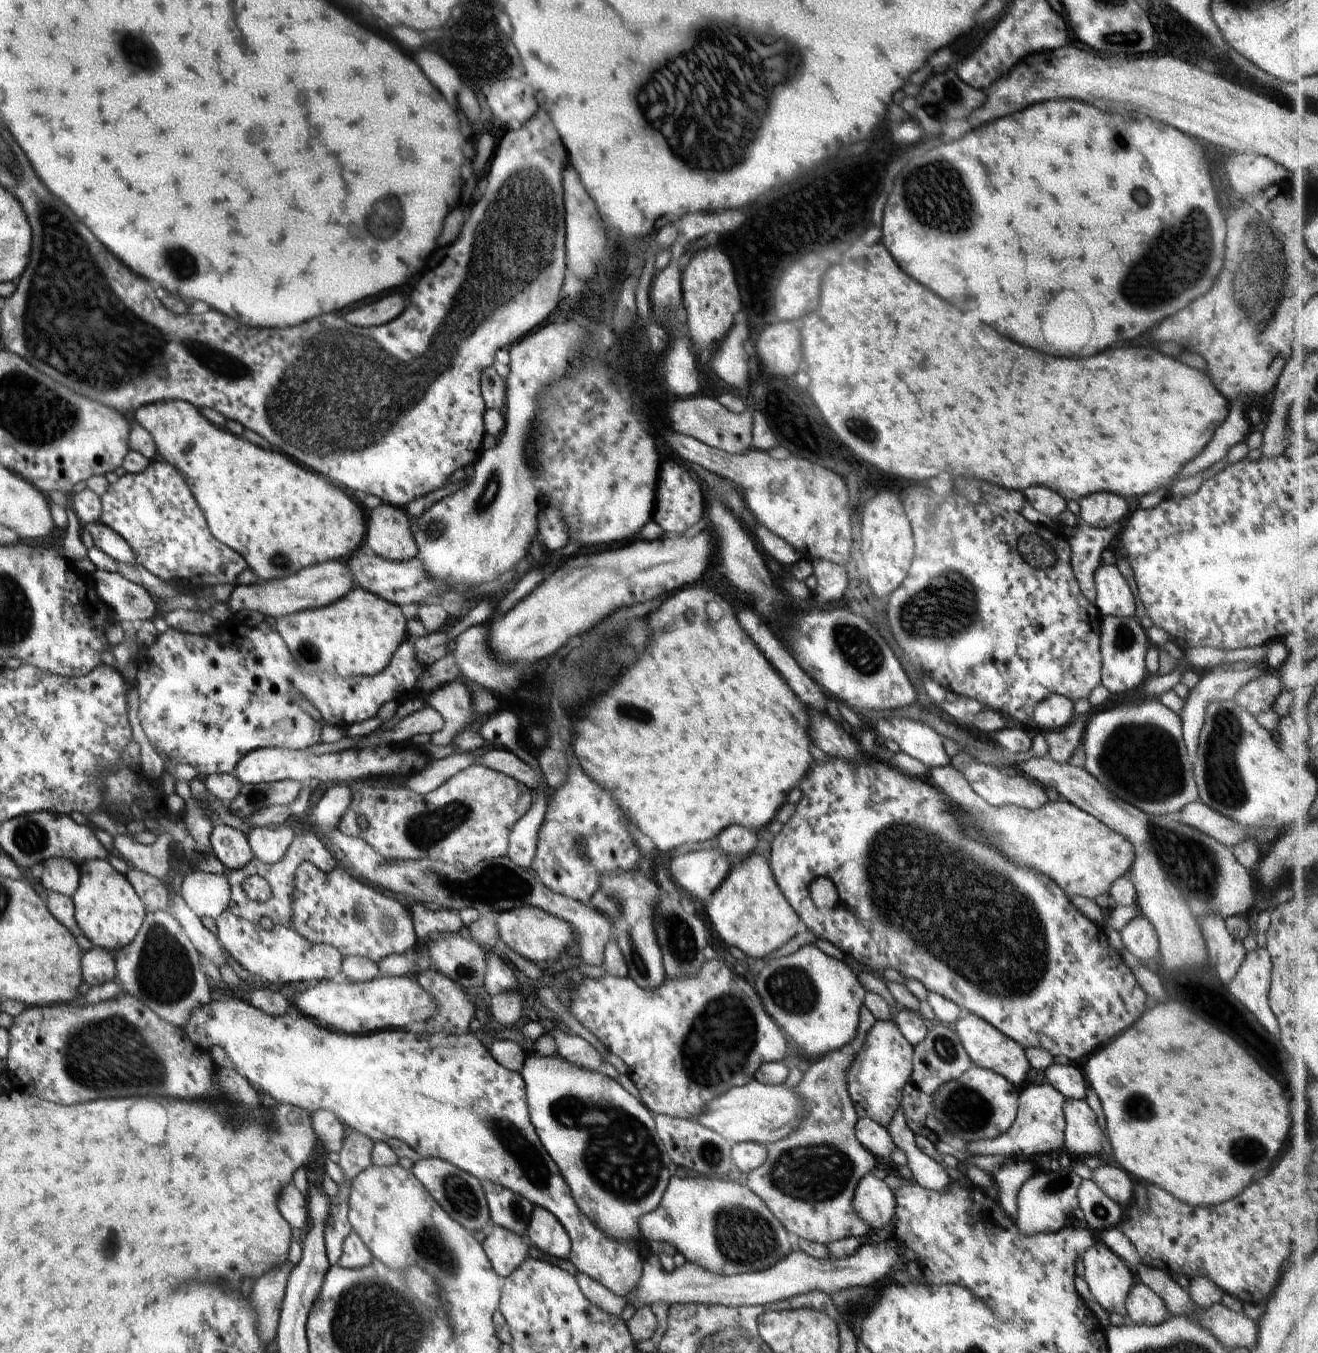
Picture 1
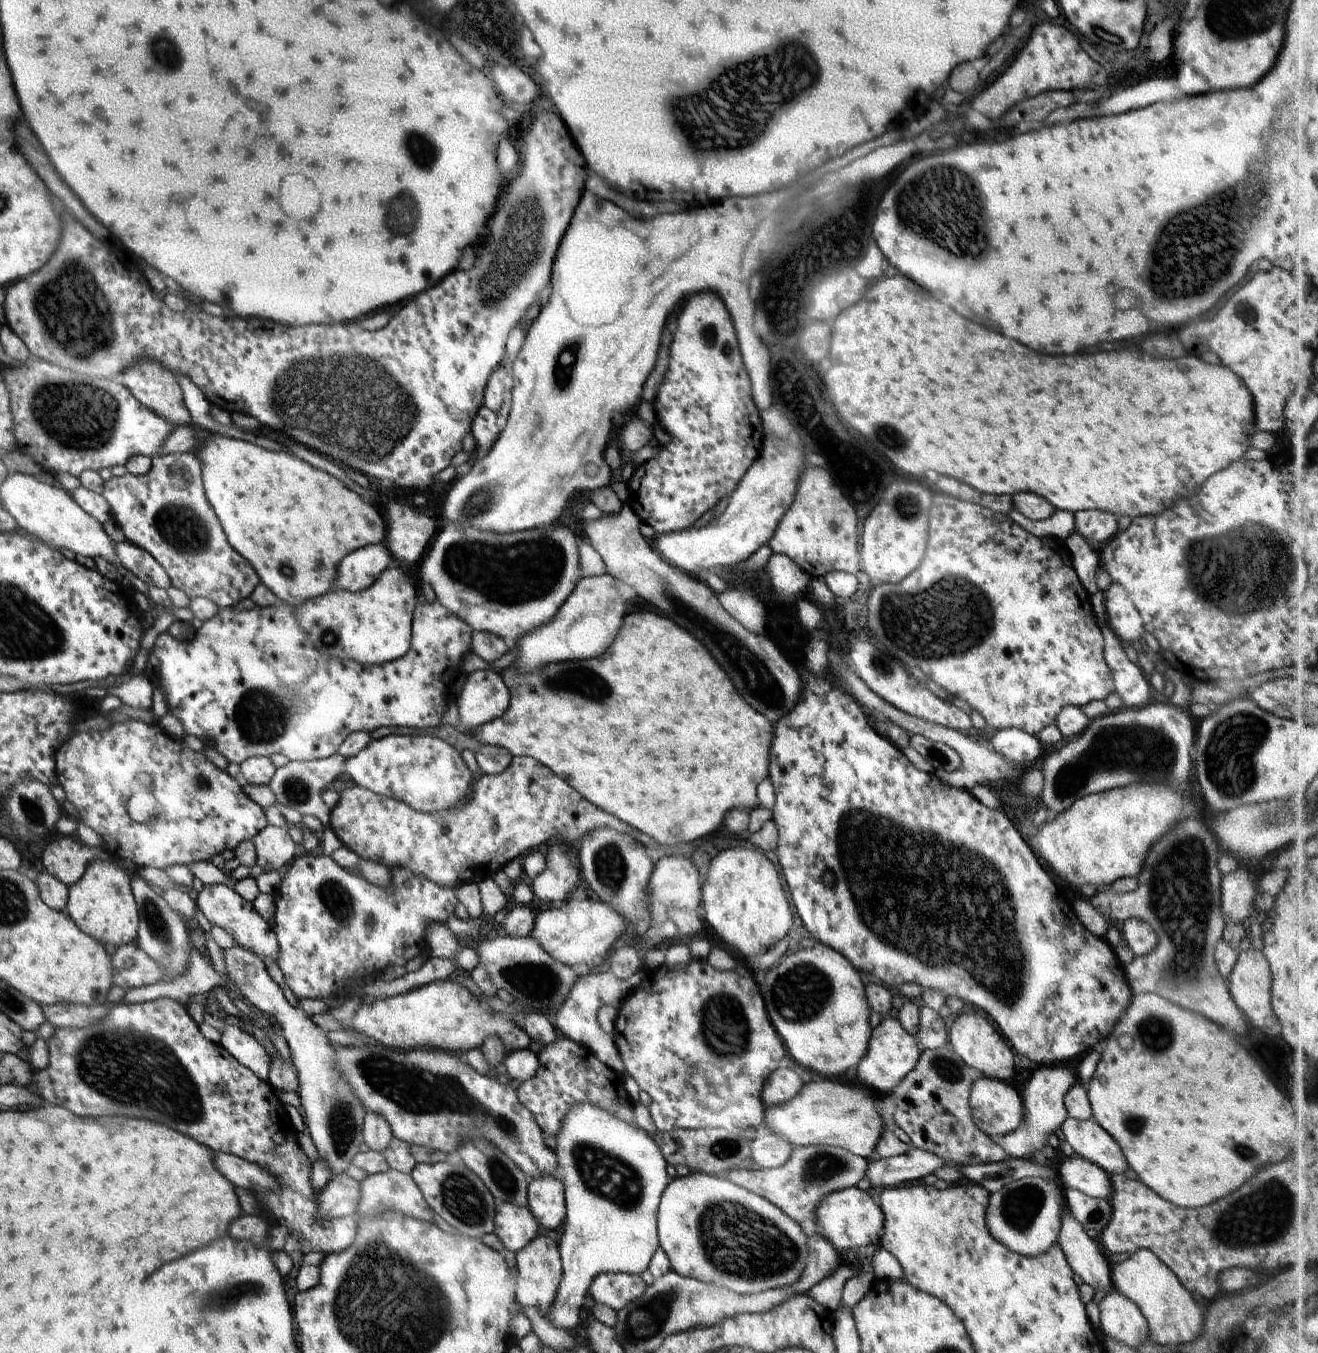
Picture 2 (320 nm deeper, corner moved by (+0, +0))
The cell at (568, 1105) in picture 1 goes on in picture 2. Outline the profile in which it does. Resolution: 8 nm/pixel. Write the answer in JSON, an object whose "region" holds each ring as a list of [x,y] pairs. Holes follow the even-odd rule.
{"region":[[[580,1103],[565,1114],[561,1126],[560,1133],[549,1143],[557,1156],[565,1196],[564,1229],[558,1244],[563,1275],[545,1319],[555,1329],[574,1330],[580,1324],[583,1300],[594,1278],[602,1273],[640,1275],[648,1269],[654,1253],[660,1248],[657,1212],[661,1195],[671,1178],[666,1173],[667,1162],[658,1139],[648,1136],[636,1124],[625,1123],[590,1103]]]}

